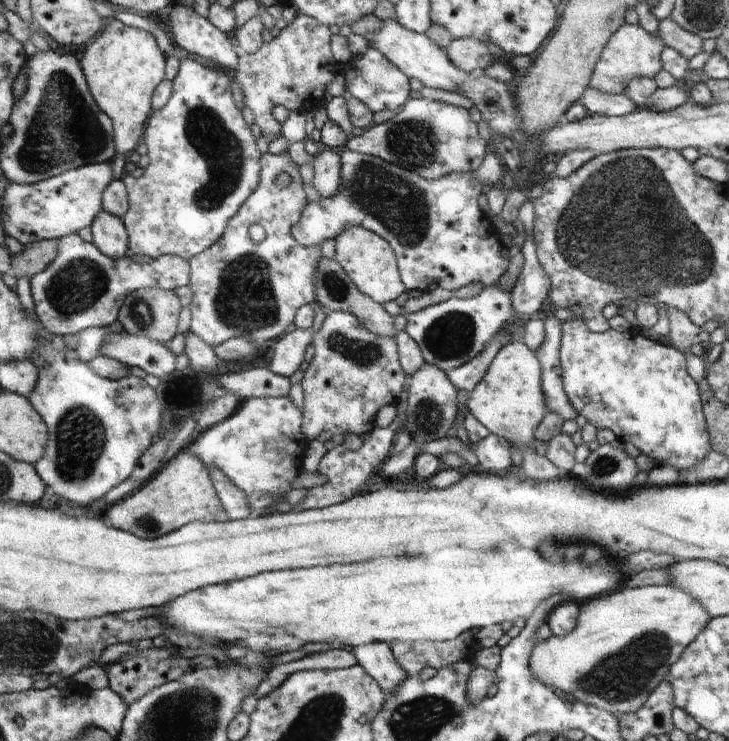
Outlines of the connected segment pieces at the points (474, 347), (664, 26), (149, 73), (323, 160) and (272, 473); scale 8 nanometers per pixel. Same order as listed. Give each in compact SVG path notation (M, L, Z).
M498 286L483 288L474 298L456 298L453 293L448 299L436 305L428 306L418 312L406 315L405 331L420 347L426 364L432 364L440 370L454 370L488 348L488 342L504 330L512 330L512 340L522 339L527 322L522 322L512 306L512 296Z
M672 18L659 21L658 36L662 38L665 46L676 49L676 52L688 61L703 51L703 37L680 28L680 24L676 24Z
M110 19L105 28L85 45L83 73L96 104L108 112L115 124L115 144L120 154L132 152L142 138L144 124L154 109L150 106L156 86L164 80L164 54L156 46L154 36L145 30L128 27Z
M326 150L314 158L312 184L322 198L336 194L342 183L341 154Z
M274 396L252 397L242 400L233 413L204 430L190 441L186 448L208 468L218 468L236 488L244 492L244 498L252 512L268 516L276 502L282 502L280 494L292 489L290 481L296 476L296 464L305 456L310 440L304 436L300 408L290 398Z

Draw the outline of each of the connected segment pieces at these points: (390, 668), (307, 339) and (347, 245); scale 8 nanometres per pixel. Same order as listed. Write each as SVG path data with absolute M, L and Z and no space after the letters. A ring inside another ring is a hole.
M372 642L353 648L357 664L375 678L385 694L392 694L409 674L396 662L389 643Z
M297 329L289 334L283 334L274 344L274 354L269 369L278 376L289 378L298 370L298 366L304 360L304 352L308 344L312 342L315 331Z
M348 226L344 228L344 232L338 234L335 244L334 260L346 271L354 286L357 286L364 296L369 296L382 305L392 304L392 300L400 300L404 292L408 293L407 285L399 275L398 258L384 237L362 227Z

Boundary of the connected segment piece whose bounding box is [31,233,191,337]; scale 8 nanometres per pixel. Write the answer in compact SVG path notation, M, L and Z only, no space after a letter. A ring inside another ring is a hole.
M77 233L68 235L58 242L58 254L56 258L32 279L33 295L36 301L36 312L44 328L56 336L66 334L78 334L81 330L92 326L110 326L119 318L119 311L128 295L138 291L139 288L161 288L162 290L174 290L178 287L186 287L191 280L191 264L180 256L164 255L153 259L148 263L136 263L132 258L111 258L100 252L93 243L84 241Z

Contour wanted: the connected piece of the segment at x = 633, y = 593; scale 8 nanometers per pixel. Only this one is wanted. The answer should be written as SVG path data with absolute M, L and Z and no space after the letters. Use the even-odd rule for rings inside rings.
M646 585L643 587L636 587L635 589L618 590L616 594L610 592L610 596L598 596L598 598L592 598L592 600L582 602L579 605L578 622L576 622L576 627L571 634L564 634L564 636L552 635L548 639L537 641L535 648L531 652L530 658L528 658L528 670L530 670L532 676L538 678L546 688L550 688L550 690L557 688L560 692L571 694L571 698L576 702L582 702L582 704L586 704L586 706L596 706L598 710L605 710L615 716L630 714L630 712L636 712L636 710L644 708L648 696L656 690L656 687L660 686L660 683L666 680L665 676L668 674L670 666L680 658L681 651L694 642L696 636L709 625L710 620L710 613L704 610L704 605L700 604L700 601L696 600L692 594L688 594L688 592L684 592L684 590L676 588L676 586Z

